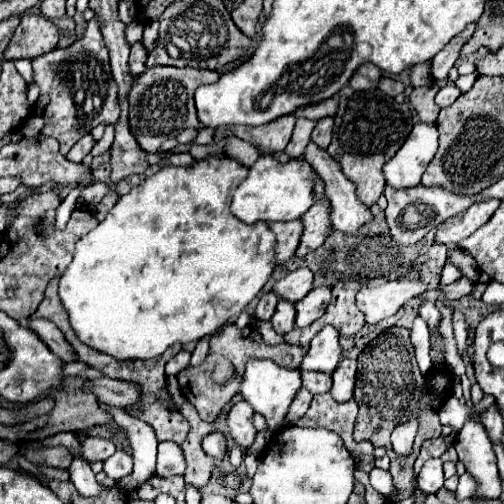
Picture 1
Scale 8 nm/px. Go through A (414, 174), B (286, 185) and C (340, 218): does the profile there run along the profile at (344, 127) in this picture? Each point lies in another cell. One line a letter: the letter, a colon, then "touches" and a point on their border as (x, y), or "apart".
A: touches (395, 153)
B: apart
C: touches (348, 177)

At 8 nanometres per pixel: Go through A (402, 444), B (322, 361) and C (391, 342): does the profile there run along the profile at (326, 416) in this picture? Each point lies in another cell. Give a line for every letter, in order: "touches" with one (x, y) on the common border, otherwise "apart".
A: apart
B: apart
C: touches (354, 426)

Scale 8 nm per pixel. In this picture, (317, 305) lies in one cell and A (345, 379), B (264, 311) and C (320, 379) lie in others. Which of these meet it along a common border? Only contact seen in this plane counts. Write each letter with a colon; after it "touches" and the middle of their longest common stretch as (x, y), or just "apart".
A: apart
B: apart
C: apart

